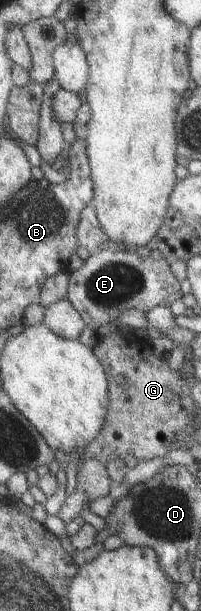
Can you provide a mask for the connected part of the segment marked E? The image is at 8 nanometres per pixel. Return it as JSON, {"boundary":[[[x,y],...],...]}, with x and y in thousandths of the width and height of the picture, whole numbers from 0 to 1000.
{"boundary":[[[537,408],[453,416],[418,429],[423,432],[403,439],[348,444],[328,488],[388,509],[428,534],[438,532],[483,543],[522,540],[532,529],[582,527],[587,516],[632,507],[736,507],[761,501],[851,502],[851,496],[871,496],[915,483],[896,460],[871,457],[841,430],[821,424],[706,422],[672,412]]]}

